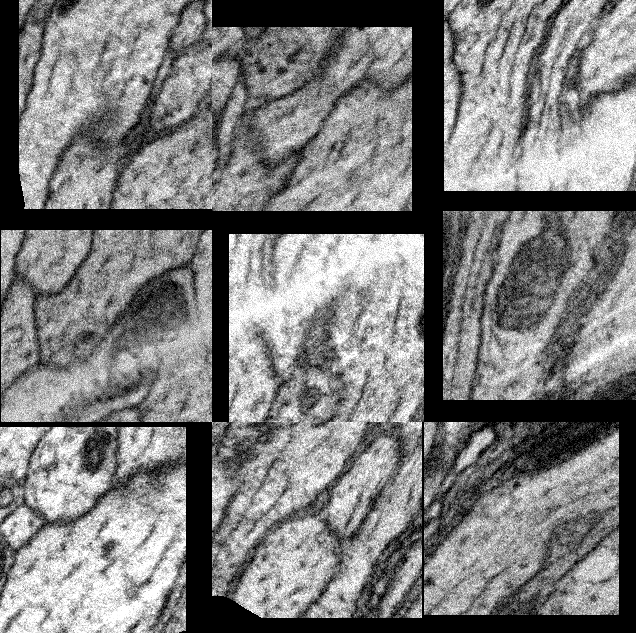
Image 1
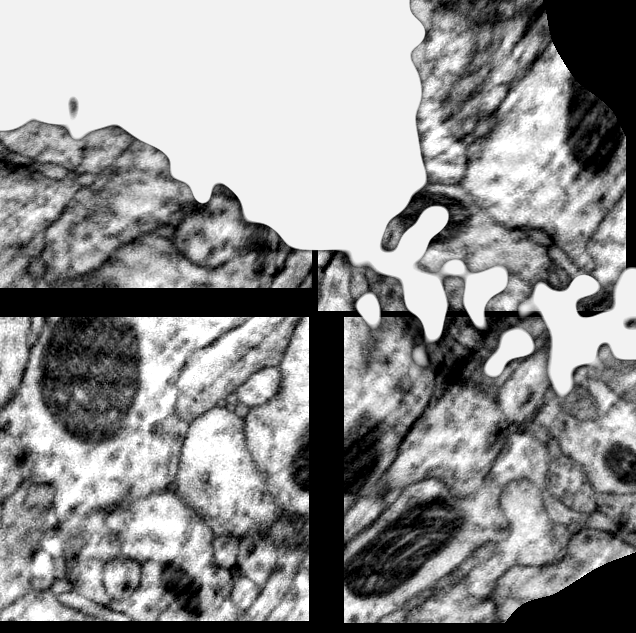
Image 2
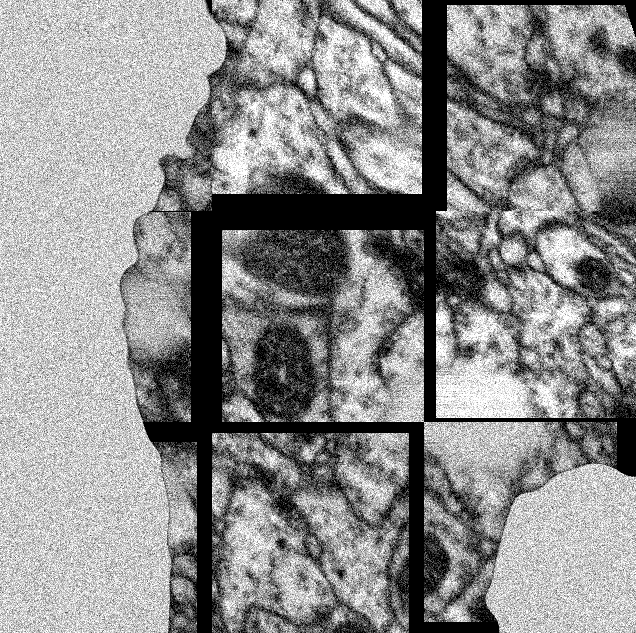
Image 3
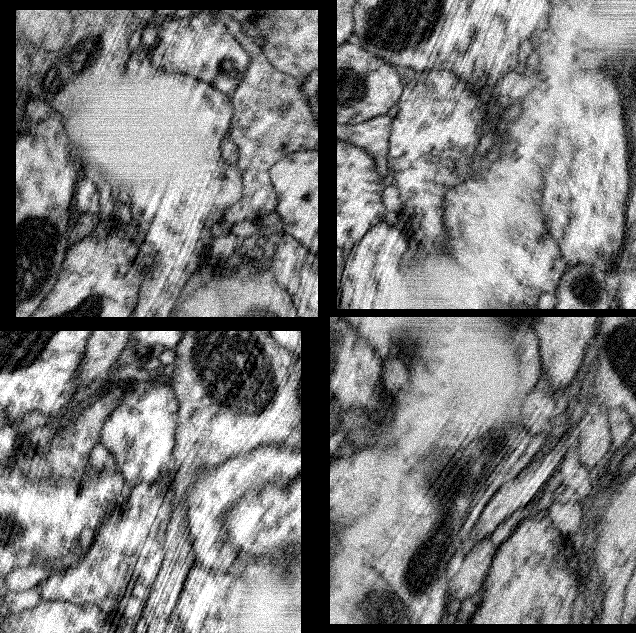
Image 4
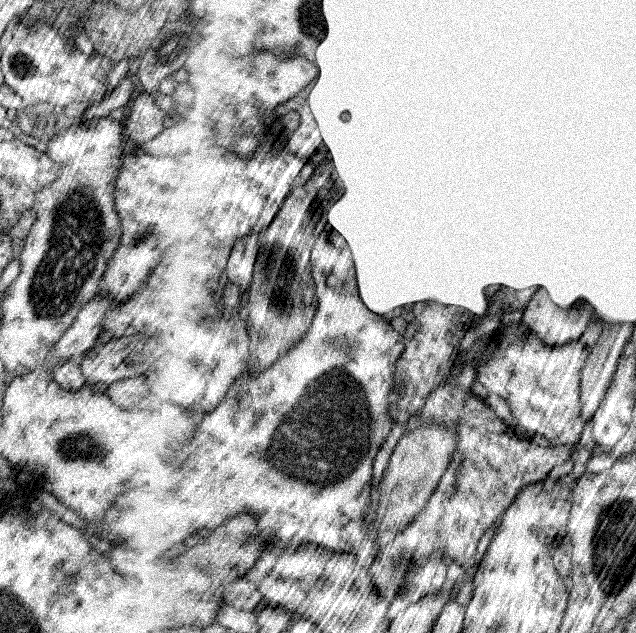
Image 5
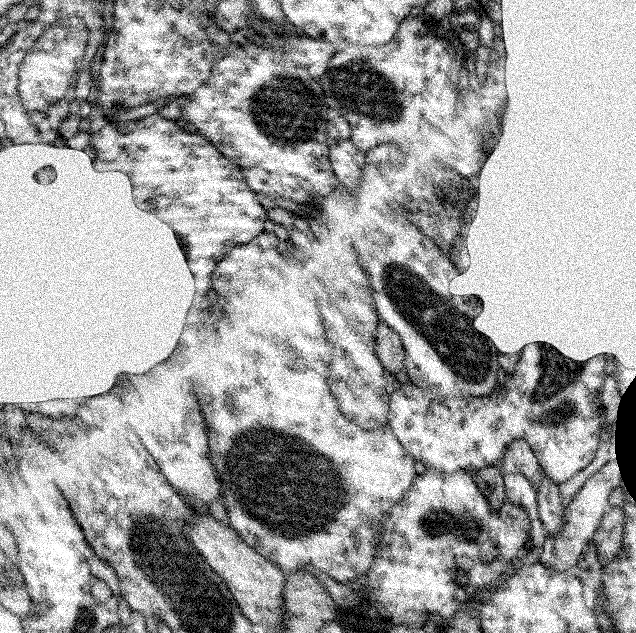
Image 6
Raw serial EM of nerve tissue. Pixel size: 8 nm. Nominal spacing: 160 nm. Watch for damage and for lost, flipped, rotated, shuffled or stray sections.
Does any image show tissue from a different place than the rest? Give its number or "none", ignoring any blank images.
1

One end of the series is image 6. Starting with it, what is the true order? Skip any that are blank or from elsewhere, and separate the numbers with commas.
6, 2, 5, 3, 4

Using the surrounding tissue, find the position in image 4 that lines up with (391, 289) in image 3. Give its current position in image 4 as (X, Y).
(372, 388)

